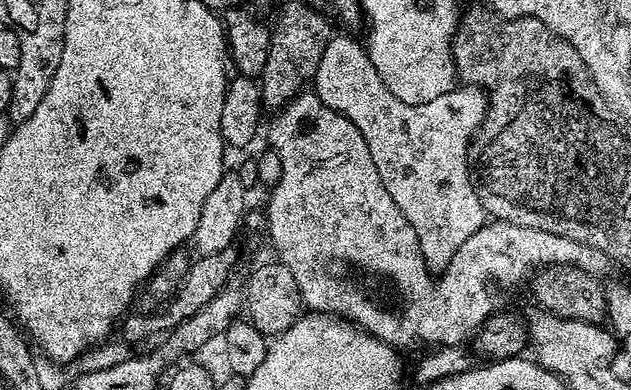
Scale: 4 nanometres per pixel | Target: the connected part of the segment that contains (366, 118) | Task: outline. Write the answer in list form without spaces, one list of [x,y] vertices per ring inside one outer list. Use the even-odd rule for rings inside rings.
[[[338,34],[331,35],[324,46],[319,65],[316,66],[312,79],[312,90],[320,98],[320,102],[324,102],[324,106],[344,114],[344,118],[348,118],[348,122],[352,122],[352,126],[356,126],[356,130],[360,130],[360,134],[364,134],[364,142],[368,142],[368,154],[372,154],[372,162],[376,162],[376,170],[380,174],[380,182],[384,182],[384,190],[388,190],[388,194],[392,194],[392,202],[396,202],[396,206],[400,206],[404,218],[408,218],[412,230],[416,230],[416,238],[420,242],[420,254],[424,254],[424,262],[430,267],[431,273],[440,274],[443,272],[448,266],[448,262],[452,262],[452,254],[456,254],[456,250],[460,250],[460,246],[464,246],[464,242],[468,242],[468,238],[472,238],[472,234],[476,234],[476,230],[480,230],[488,220],[484,206],[470,180],[470,163],[468,162],[470,142],[474,139],[474,133],[477,132],[478,127],[482,125],[486,117],[486,105],[488,103],[486,93],[477,86],[455,86],[448,94],[440,94],[440,98],[432,98],[432,102],[424,102],[423,104],[400,102],[400,98],[396,98],[396,94],[392,94],[392,90],[388,90],[388,86],[384,86],[380,74],[376,74],[376,66],[372,66],[372,58],[367,45],[363,41],[361,44],[360,41],[353,40],[350,36],[338,36]]]

